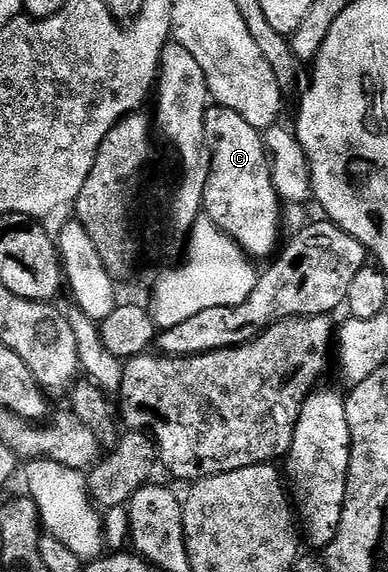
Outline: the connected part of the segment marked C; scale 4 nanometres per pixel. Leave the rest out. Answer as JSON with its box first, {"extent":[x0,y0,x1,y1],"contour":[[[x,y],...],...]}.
{"extent":[203,104,282,258],"contour":[[[217,104],[209,108],[204,130],[208,148],[212,151],[212,166],[204,188],[203,212],[249,258],[271,258],[281,244],[282,202],[276,193],[272,160],[268,157],[261,130],[250,127],[250,123],[246,123],[238,111],[230,111]]]}

